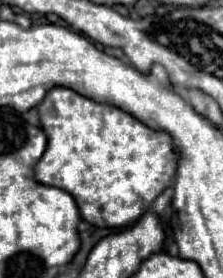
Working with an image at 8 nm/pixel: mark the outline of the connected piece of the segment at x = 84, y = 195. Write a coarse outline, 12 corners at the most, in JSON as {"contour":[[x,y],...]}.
{"contour":[[55,87],[35,179],[95,227],[133,225],[175,177],[171,135]]}

